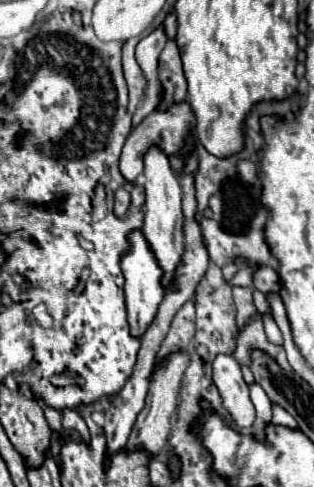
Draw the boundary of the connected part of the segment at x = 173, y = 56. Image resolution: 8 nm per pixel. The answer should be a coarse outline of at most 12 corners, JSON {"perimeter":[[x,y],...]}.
{"perimeter":[[175,39],[159,55],[161,103],[187,99],[187,79]]}

